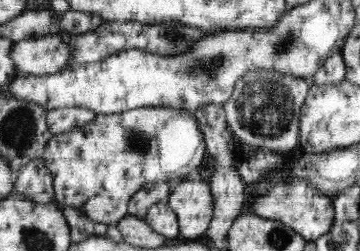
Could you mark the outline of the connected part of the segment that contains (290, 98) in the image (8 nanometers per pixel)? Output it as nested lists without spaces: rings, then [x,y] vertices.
[[[266,67],[249,70],[235,82],[230,98],[223,104],[228,129],[241,144],[288,154],[298,142],[301,106],[313,84],[312,79],[294,77]]]

